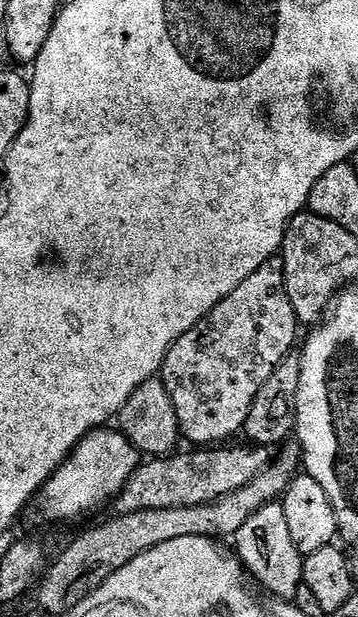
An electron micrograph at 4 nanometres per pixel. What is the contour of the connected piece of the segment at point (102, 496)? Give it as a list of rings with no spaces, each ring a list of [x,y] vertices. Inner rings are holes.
[[[98,429],[84,435],[77,447],[55,469],[55,473],[35,496],[35,508],[49,523],[60,519],[77,519],[97,511],[105,502],[116,500],[139,465],[135,445],[120,429]]]

